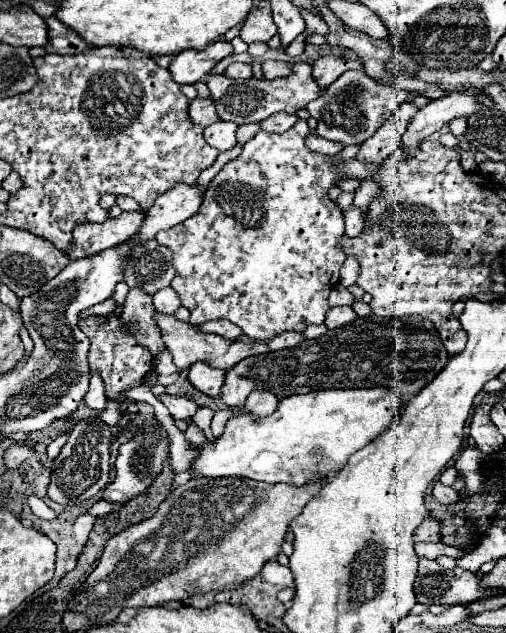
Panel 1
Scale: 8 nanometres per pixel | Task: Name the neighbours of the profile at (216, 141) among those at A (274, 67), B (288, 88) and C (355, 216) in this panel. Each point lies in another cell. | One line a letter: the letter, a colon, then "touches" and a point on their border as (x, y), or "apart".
A: apart
B: touches (229, 121)
C: apart

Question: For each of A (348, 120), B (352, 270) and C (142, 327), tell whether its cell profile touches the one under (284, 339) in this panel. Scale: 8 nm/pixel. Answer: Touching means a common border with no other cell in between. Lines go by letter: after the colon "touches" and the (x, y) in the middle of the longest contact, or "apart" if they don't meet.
A: apart
B: apart
C: touches (159, 330)

